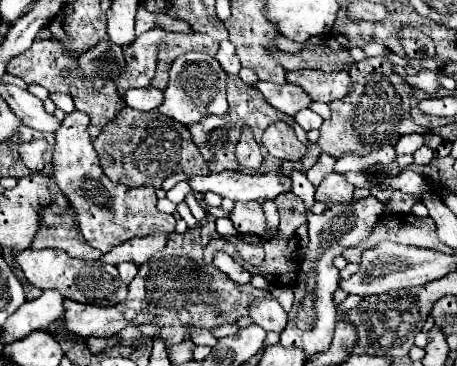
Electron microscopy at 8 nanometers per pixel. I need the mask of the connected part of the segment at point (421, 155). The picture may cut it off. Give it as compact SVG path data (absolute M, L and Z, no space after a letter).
M420 147L416 153L414 153L414 163L416 165L430 165L430 161L434 159L434 151L430 147Z

